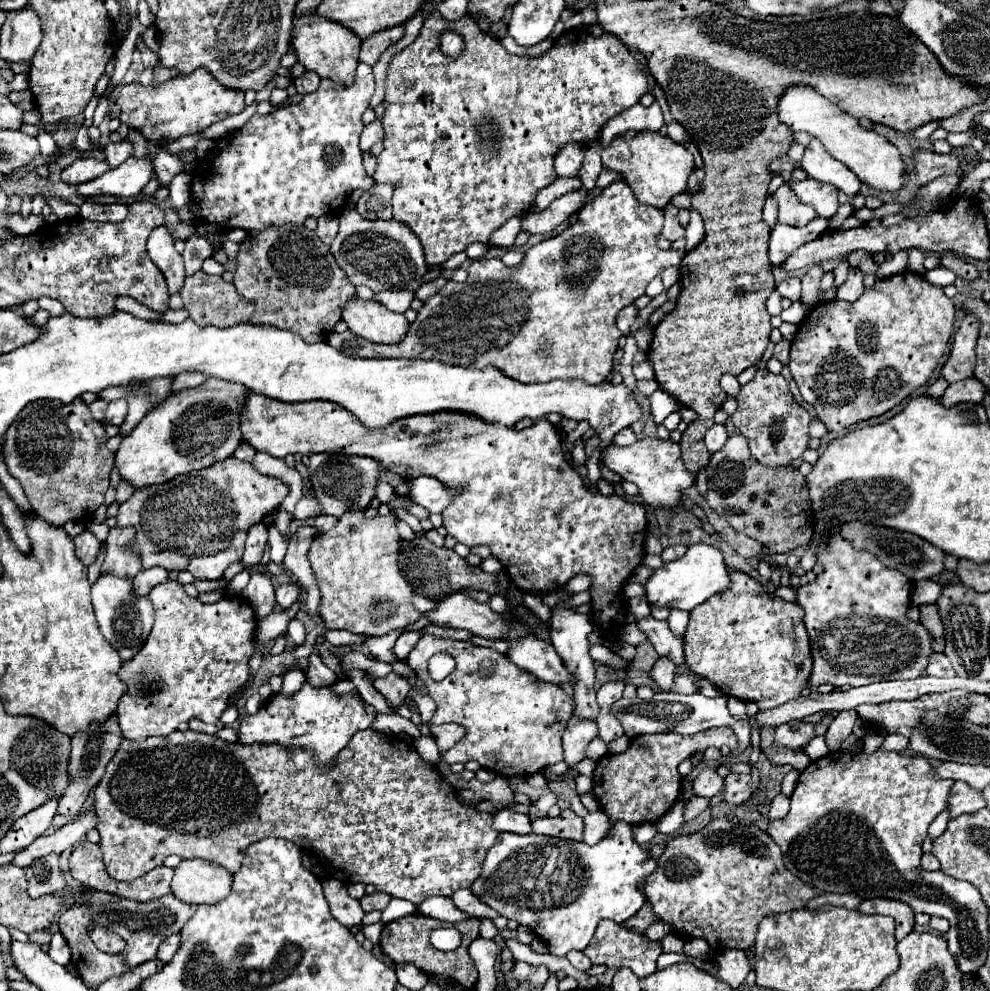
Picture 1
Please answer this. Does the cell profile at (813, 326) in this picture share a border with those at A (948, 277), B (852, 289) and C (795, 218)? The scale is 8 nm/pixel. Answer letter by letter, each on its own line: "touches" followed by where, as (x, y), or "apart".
A: touches (932, 283)
B: touches (854, 300)
C: apart

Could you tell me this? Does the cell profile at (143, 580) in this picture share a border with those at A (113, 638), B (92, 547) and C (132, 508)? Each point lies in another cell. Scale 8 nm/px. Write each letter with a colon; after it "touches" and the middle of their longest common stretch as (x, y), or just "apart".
A: touches (134, 590)
B: apart
C: touches (160, 567)

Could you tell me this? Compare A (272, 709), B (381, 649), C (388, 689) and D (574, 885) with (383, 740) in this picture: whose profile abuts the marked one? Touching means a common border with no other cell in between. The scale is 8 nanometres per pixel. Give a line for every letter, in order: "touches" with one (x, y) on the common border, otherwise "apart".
A: touches (305, 748)
B: apart
C: apart
D: touches (484, 860)

